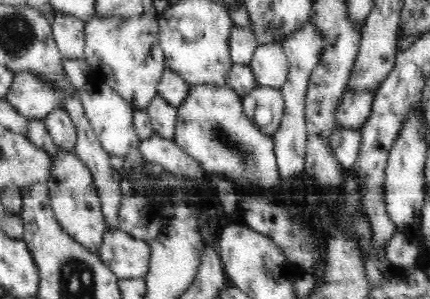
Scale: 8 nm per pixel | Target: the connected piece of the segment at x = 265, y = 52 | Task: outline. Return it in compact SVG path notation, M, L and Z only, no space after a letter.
M259 46L250 61L258 86L280 89L286 83L289 68L287 56L281 46Z

